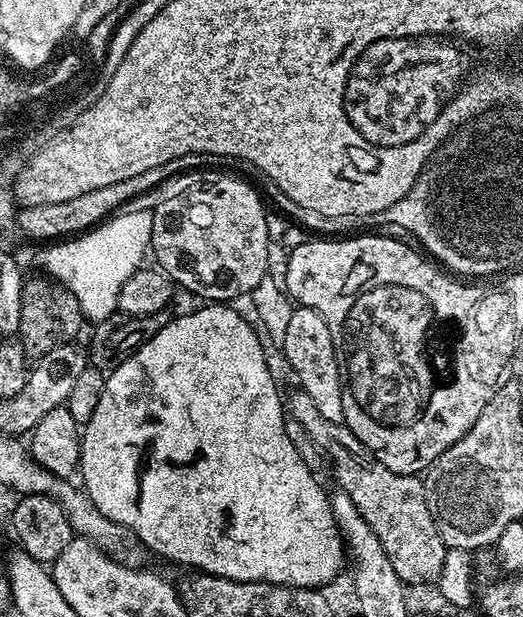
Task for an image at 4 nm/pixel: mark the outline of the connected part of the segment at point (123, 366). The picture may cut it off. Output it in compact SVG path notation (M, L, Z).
M208 302L208 303L205 303L205 304L204 304L204 305L203 305L203 306L200 306L200 307L204 307L204 308L196 308L196 309L194 309L194 310L193 310L193 312L188 312L188 313L186 313L186 314L185 314L185 316L175 316L175 315L173 315L173 316L172 316L172 317L171 317L171 319L169 319L169 322L168 322L168 324L167 324L167 325L166 325L166 326L162 326L162 330L158 330L158 334L154 334L154 338L150 338L150 339L149 339L149 340L147 340L147 342L145 342L145 343L144 343L144 344L143 344L143 346L141 346L141 348L140 348L140 349L139 349L139 350L137 350L137 351L136 351L136 353L135 353L135 354L133 354L133 356L127 356L127 357L126 357L126 358L125 358L125 359L124 359L124 360L123 360L123 362L122 362L122 363L120 363L120 365L119 365L119 366L117 366L117 368L115 368L115 370L114 370L114 371L113 371L113 372L110 372L110 373L107 373L107 376L106 376L106 379L105 379L105 381L104 381L104 389L103 389L103 390L102 390L102 399L100 399L100 400L99 400L99 402L98 402L98 407L96 407L96 408L95 408L95 410L94 410L94 418L90 418L90 422L89 422L89 423L88 423L88 424L85 424L85 425L83 425L83 428L82 428L82 435L81 435L81 437L80 437L80 466L79 466L79 469L78 469L78 476L81 476L81 478L82 478L82 479L84 479L84 484L83 484L83 483L82 483L82 488L83 488L83 491L85 491L85 492L87 492L87 494L88 494L88 497L90 497L90 498L91 498L91 500L92 500L92 501L93 501L93 502L94 502L94 506L98 506L98 510L99 510L99 511L100 511L100 512L101 512L101 513L102 513L102 515L104 515L104 516L105 516L105 517L106 517L106 518L110 518L110 519L111 519L111 520L113 520L113 521L114 521L114 522L115 522L115 523L116 523L116 524L119 524L119 525L120 525L120 527L122 527L122 528L127 528L127 529L128 529L128 531L130 531L130 532L133 532L133 533L134 533L134 534L135 534L135 536L137 536L137 537L138 537L138 539L139 539L139 540L140 540L140 542L141 542L141 544L143 544L143 545L144 545L144 547L145 547L145 548L147 548L147 549L148 549L148 551L149 551L149 553L152 553L152 554L155 554L155 555L156 555L156 552L157 552L157 554L158 554L158 555L160 555L160 556L161 556L161 558L162 558L162 559L164 559L164 560L173 560L173 562L174 562L174 563L176 563L176 564L185 564L185 566L186 566L186 567L188 567L188 568L192 568L192 569L188 569L188 570L195 570L195 571L196 571L196 572L197 572L197 573L200 573L200 574L207 574L207 575L209 575L209 576L221 576L221 577L222 577L222 578L226 578L226 579L227 579L227 580L237 580L237 581L238 581L238 582L242 582L242 583L243 583L243 584L280 584L280 585L281 585L281 586L282 586L282 587L284 587L284 588L315 588L315 589L317 589L317 590L320 590L320 589L323 589L323 588L324 588L324 587L325 587L325 586L324 586L324 585L323 585L323 584L328 584L328 583L330 583L330 582L331 582L331 580L332 580L332 579L334 579L334 578L335 578L335 576L336 576L336 575L338 575L338 574L339 574L339 572L340 572L340 571L342 571L342 570L343 570L343 568L344 568L344 558L345 558L345 562L346 562L346 545L345 545L345 538L344 538L344 537L343 537L343 536L341 536L341 534L340 534L340 530L339 530L339 527L338 527L338 526L337 526L337 525L336 525L336 522L335 522L335 518L334 518L334 514L333 514L333 513L332 513L332 502L331 502L331 499L330 499L330 496L329 496L329 493L328 493L328 492L326 492L326 493L324 493L324 488L323 488L323 486L322 486L322 485L320 485L320 484L319 484L319 482L318 482L318 481L316 481L316 480L315 480L315 478L314 478L314 477L312 477L312 472L311 472L311 470L310 470L310 469L308 469L308 464L307 464L307 462L306 462L306 461L304 461L304 460L303 460L303 458L302 458L302 457L300 457L300 452L299 452L299 450L298 450L298 449L296 449L296 444L295 444L295 442L294 442L294 441L292 441L292 440L291 440L291 438L290 438L290 437L288 437L288 428L287 428L287 426L286 426L286 425L284 425L284 420L285 420L285 421L286 421L286 404L285 404L285 401L284 401L284 400L283 400L283 399L282 399L282 392L281 392L281 396L280 396L280 392L279 392L279 390L278 390L278 389L276 389L276 380L275 380L275 378L274 378L274 377L272 377L272 372L271 372L271 370L270 370L270 369L268 369L268 364L267 364L267 362L266 362L266 361L264 361L264 348L263 348L263 346L262 346L262 345L260 345L260 338L261 338L261 340L262 340L262 336L261 336L261 333L260 333L260 332L259 332L259 331L257 331L257 332L258 332L258 333L256 333L256 332L255 332L255 330L254 330L254 329L252 329L252 324L251 324L251 322L250 322L250 321L248 321L248 320L247 320L247 318L246 318L246 317L244 317L244 316L243 316L243 314L242 314L242 313L240 313L240 312L235 312L235 310L234 310L234 309L232 309L232 308L235 308L235 307L233 307L233 305L232 305L232 304L231 304L231 303L228 303L228 302Z

